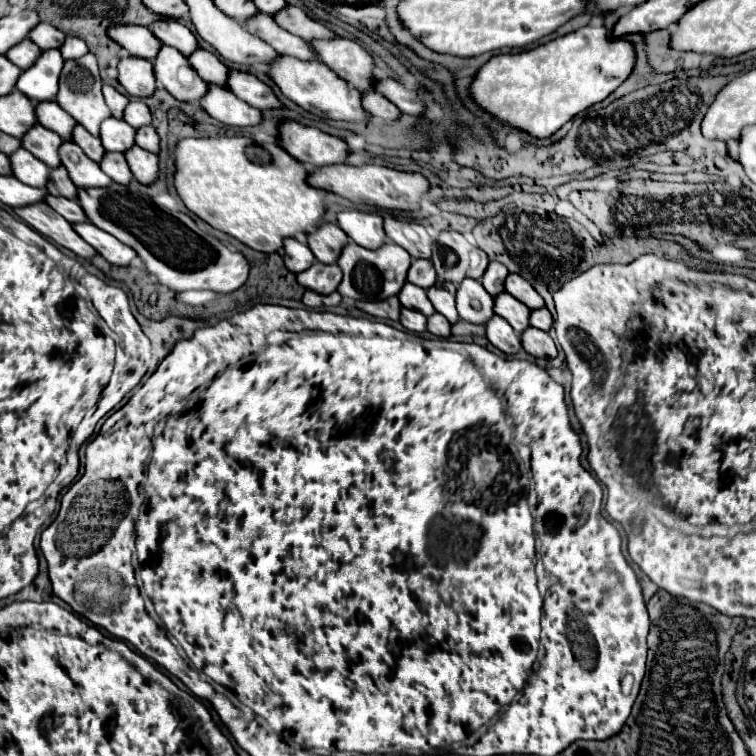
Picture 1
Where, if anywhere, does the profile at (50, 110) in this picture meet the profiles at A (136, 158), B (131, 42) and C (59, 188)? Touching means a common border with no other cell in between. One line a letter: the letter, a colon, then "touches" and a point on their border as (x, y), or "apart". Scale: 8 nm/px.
A: apart
B: apart
C: apart

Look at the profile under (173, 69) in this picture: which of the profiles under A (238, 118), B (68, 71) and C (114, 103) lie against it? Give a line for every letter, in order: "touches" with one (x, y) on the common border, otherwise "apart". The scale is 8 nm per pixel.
A: touches (205, 92)
B: apart
C: apart

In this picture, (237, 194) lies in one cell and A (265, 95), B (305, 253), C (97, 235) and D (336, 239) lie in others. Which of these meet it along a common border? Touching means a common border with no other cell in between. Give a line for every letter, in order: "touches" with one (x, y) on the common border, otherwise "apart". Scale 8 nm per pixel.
A: apart
B: touches (287, 238)
C: apart
D: touches (315, 228)

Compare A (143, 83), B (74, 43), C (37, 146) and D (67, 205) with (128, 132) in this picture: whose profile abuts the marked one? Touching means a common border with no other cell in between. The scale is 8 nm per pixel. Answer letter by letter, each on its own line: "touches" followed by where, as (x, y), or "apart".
A: apart
B: apart
C: apart
D: apart

